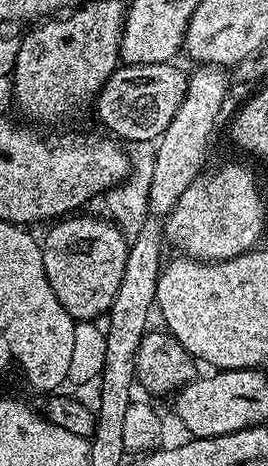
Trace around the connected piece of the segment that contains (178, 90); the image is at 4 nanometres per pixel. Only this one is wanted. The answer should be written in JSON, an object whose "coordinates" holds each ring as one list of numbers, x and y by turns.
{"coordinates":[[170,62,154,65,130,63,117,67,102,85,102,89,97,91,94,100,96,115,105,127,101,128,125,144,159,140,174,120,174,115,187,93,189,72,176,66,175,62]]}

